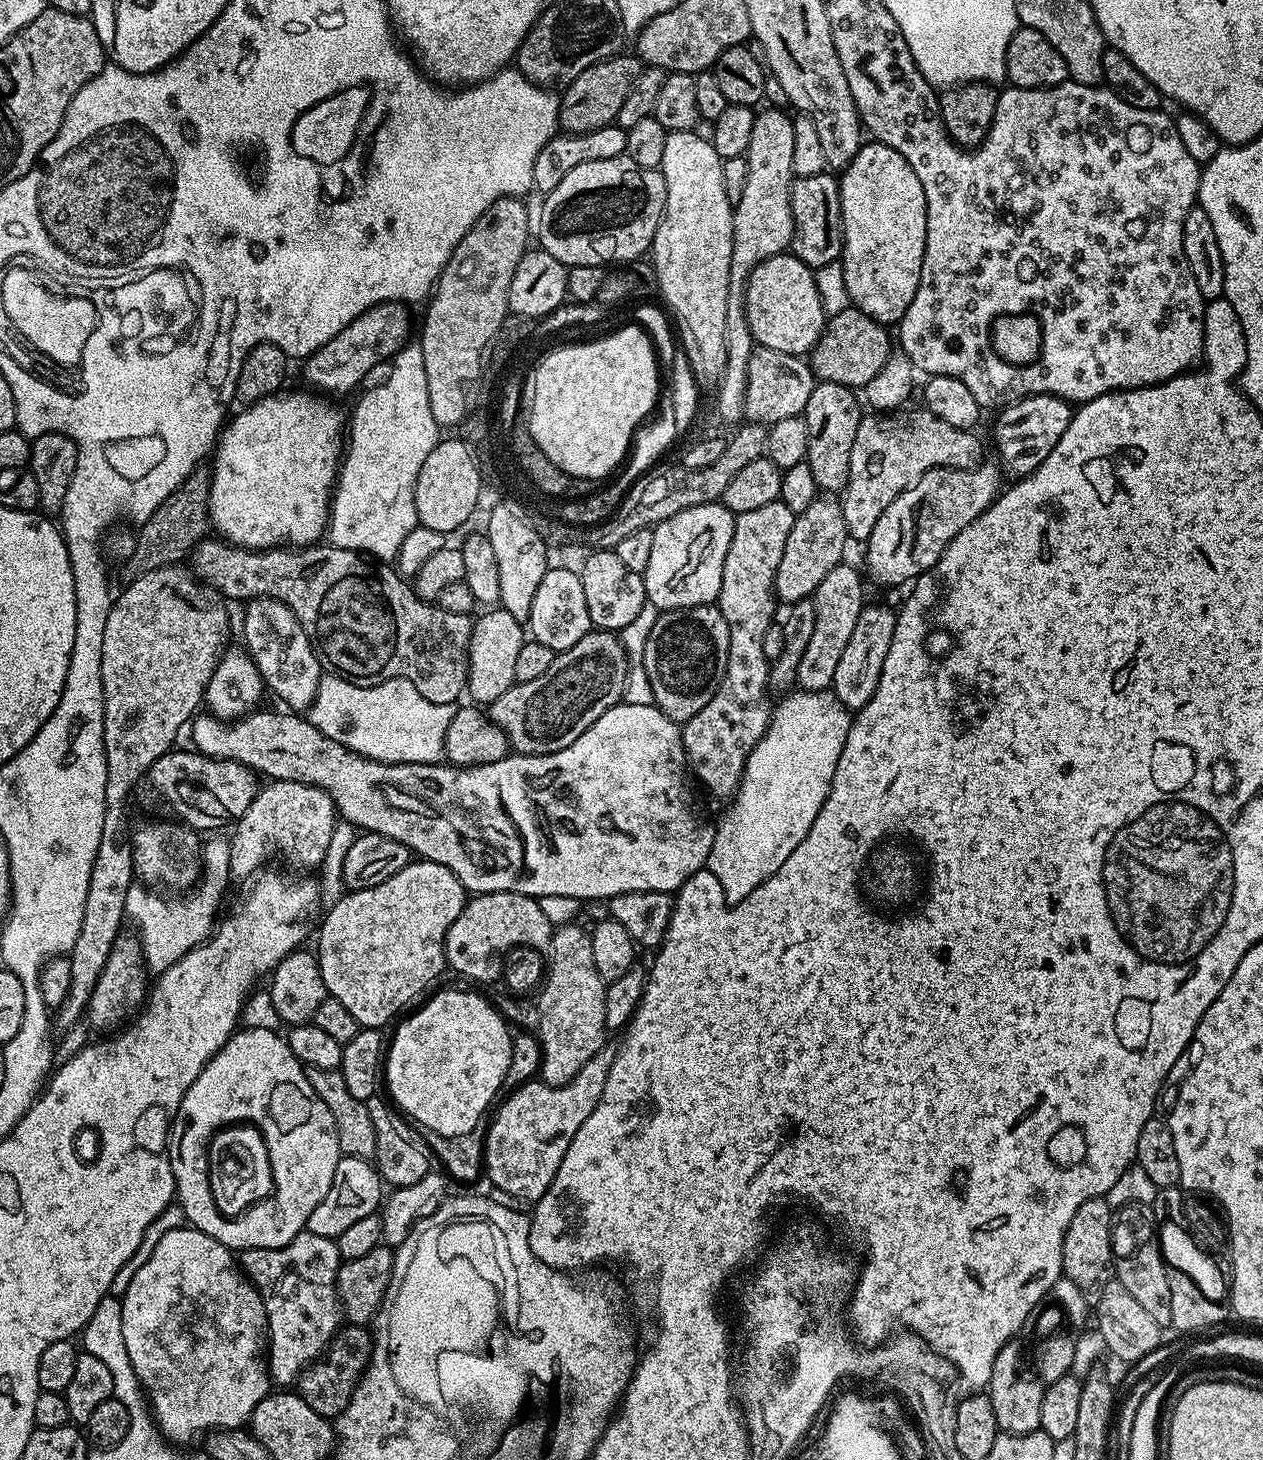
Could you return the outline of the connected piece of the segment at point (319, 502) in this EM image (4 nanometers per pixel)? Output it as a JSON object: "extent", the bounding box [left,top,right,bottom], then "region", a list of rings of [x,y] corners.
{"extent":[208,391,346,550],"region":[[[288,391],[241,407],[241,412],[225,423],[214,445],[216,461],[210,464],[212,486],[208,518],[211,527],[215,531],[217,528],[221,532],[217,533],[229,545],[253,550],[306,548],[325,535],[342,449],[346,444],[346,416],[334,405],[327,404],[324,401],[327,399],[311,391]]]}

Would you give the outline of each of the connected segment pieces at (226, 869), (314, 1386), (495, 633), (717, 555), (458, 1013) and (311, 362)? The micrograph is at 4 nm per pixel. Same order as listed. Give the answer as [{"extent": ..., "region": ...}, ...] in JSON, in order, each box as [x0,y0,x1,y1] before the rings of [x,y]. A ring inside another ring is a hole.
[{"extent":[124,839,230,974],"region":[[[227,839],[212,840],[203,845],[202,848],[202,881],[199,883],[198,892],[193,891],[191,894],[164,894],[168,896],[159,896],[156,892],[151,892],[151,887],[143,883],[133,883],[132,889],[126,894],[126,910],[124,911],[127,923],[133,924],[135,935],[140,942],[140,949],[144,951],[144,963],[152,974],[165,972],[174,962],[204,943],[214,931],[214,919],[212,915],[216,912],[216,902],[224,890],[224,883],[230,880],[230,843]]]},{"extent":[298,1326,372,1418],"region":[[[344,1326],[336,1333],[320,1359],[300,1373],[298,1394],[314,1414],[335,1418],[352,1400],[356,1383],[363,1376],[372,1357],[372,1333],[364,1326]]]},{"extent":[467,606,526,706],"region":[[[501,606],[493,607],[491,610],[484,610],[479,617],[475,617],[472,626],[472,638],[470,640],[471,650],[468,651],[468,687],[467,695],[473,696],[475,703],[480,706],[493,704],[498,698],[502,698],[502,694],[506,694],[506,690],[510,690],[510,686],[516,683],[514,678],[514,665],[518,659],[518,650],[522,650],[526,639],[526,628],[518,618],[508,613]]]},{"extent":[644,503,736,610],"region":[[[723,503],[690,506],[674,518],[666,518],[661,524],[652,528],[654,542],[650,549],[650,563],[644,571],[644,585],[648,602],[659,610],[670,608],[693,608],[703,604],[715,605],[722,590],[722,562],[726,562],[726,550],[730,550],[730,538],[734,538],[736,516]]]},{"extent":[386,992,512,1136],"region":[[[440,992],[409,1020],[403,1020],[399,1021],[400,1029],[386,1048],[386,1092],[388,1088],[391,1103],[397,1109],[400,1107],[410,1119],[417,1120],[421,1129],[429,1128],[434,1134],[461,1136],[474,1130],[474,1126],[485,1119],[484,1111],[493,1107],[496,1091],[499,1093],[504,1087],[512,1057],[508,1021],[500,1015],[493,1001],[491,1004],[476,992]]]},{"extent":[303,302,409,396],"region":[[[389,302],[376,304],[358,314],[358,318],[350,322],[350,326],[338,330],[338,334],[334,334],[334,338],[330,338],[326,346],[303,361],[304,380],[309,384],[305,385],[317,393],[333,392],[336,396],[354,391],[383,360],[391,361],[409,343],[407,311],[409,309],[403,303]]]}]

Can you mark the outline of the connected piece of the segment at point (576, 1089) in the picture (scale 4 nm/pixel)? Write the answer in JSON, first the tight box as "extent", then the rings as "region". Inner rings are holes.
{"extent":[486,1047,616,1202],"region":[[[602,1047],[570,1082],[562,1086],[529,1082],[511,1093],[508,1101],[500,1109],[495,1109],[496,1117],[486,1128],[486,1180],[488,1176],[489,1182],[508,1196],[529,1202],[540,1200],[554,1182],[554,1174],[558,1174],[558,1166],[562,1166],[562,1158],[566,1158],[566,1150],[570,1150],[574,1134],[578,1134],[578,1130],[582,1130],[582,1122],[594,1114],[594,1106],[598,1106],[602,1090],[606,1090],[606,1078],[616,1054],[615,1047]]]}

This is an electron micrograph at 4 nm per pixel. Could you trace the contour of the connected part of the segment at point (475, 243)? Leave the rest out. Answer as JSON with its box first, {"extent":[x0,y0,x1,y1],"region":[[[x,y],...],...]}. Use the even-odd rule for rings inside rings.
{"extent":[418,196,530,429],"region":[[[503,196],[485,210],[462,242],[458,242],[427,301],[428,313],[424,316],[418,343],[426,366],[430,408],[441,429],[463,425],[464,391],[468,389],[469,380],[476,376],[481,344],[488,336],[498,334],[506,324],[510,278],[514,278],[518,262],[522,262],[530,248],[528,208],[524,202],[514,196]]]}

